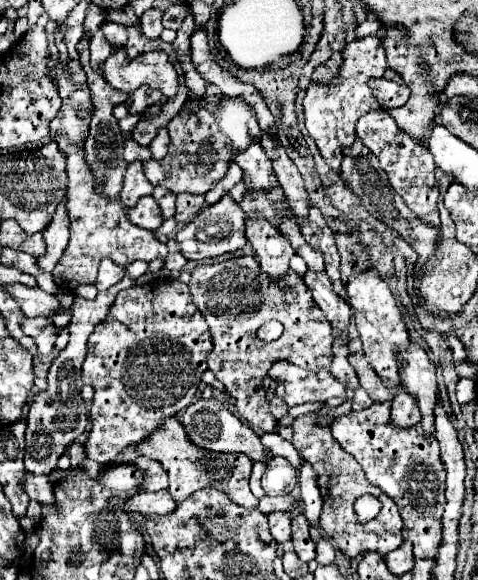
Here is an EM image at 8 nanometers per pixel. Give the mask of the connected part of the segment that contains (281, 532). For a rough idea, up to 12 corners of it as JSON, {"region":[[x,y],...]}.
{"region":[[270,512],[270,532],[278,544],[290,540],[290,514]]}

